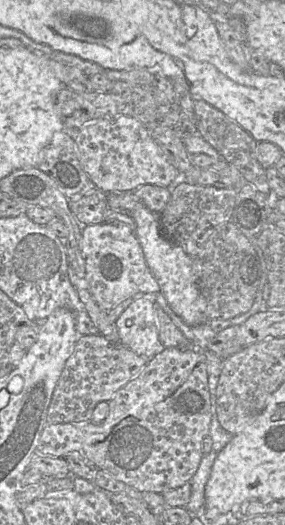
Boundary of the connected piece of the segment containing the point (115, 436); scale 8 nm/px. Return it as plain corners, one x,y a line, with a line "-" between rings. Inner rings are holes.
165,347
160,353
148,360
146,366
137,376
131,379
114,394
111,400
109,400
108,405
109,413
100,424
86,422
45,425
36,446
35,453
51,457
65,457
69,453
79,453
84,458
94,463
99,469
109,473
118,481
121,481
142,493
153,492
162,494
191,481
204,456
202,451
202,441
209,434
211,423
211,401
208,387
207,360
203,352
192,348

